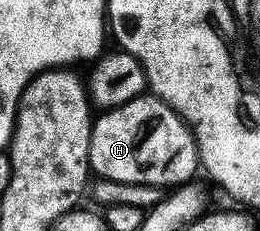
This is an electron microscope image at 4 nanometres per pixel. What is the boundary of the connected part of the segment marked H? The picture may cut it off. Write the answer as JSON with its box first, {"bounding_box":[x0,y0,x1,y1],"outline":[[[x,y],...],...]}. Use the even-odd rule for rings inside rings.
{"bounding_box":[89,94,201,186],"outline":[[[144,94],[136,98],[136,100],[130,100],[125,102],[121,106],[116,108],[106,109],[102,114],[96,115],[94,117],[92,126],[91,126],[91,145],[89,146],[89,168],[92,173],[95,172],[98,175],[98,179],[102,180],[112,180],[115,183],[127,183],[127,184],[149,184],[149,185],[158,185],[158,186],[168,186],[167,184],[173,184],[171,186],[183,186],[188,183],[187,180],[191,175],[194,174],[195,168],[200,167],[201,161],[199,159],[199,150],[195,146],[195,137],[188,125],[185,123],[182,116],[175,111],[174,108],[171,108],[167,105],[164,100],[160,100],[158,96],[154,94]]]}

